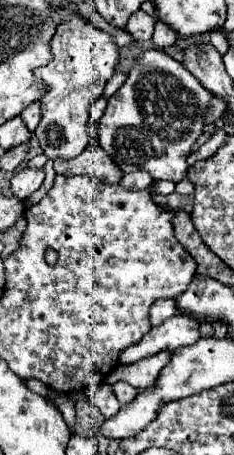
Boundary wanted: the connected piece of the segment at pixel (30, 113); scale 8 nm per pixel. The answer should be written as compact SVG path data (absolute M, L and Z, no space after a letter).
M33 102L33 104L29 104L23 112L21 112L21 118L23 118L23 122L27 124L27 128L33 132L35 128L37 128L37 124L39 124L39 120L41 120L41 110L39 110L39 102Z

